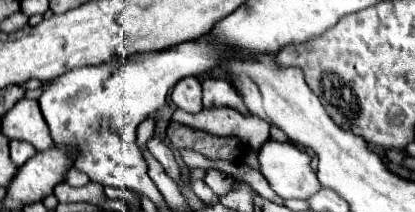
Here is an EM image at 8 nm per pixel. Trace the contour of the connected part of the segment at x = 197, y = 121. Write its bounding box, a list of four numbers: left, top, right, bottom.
[172,107,270,151]

